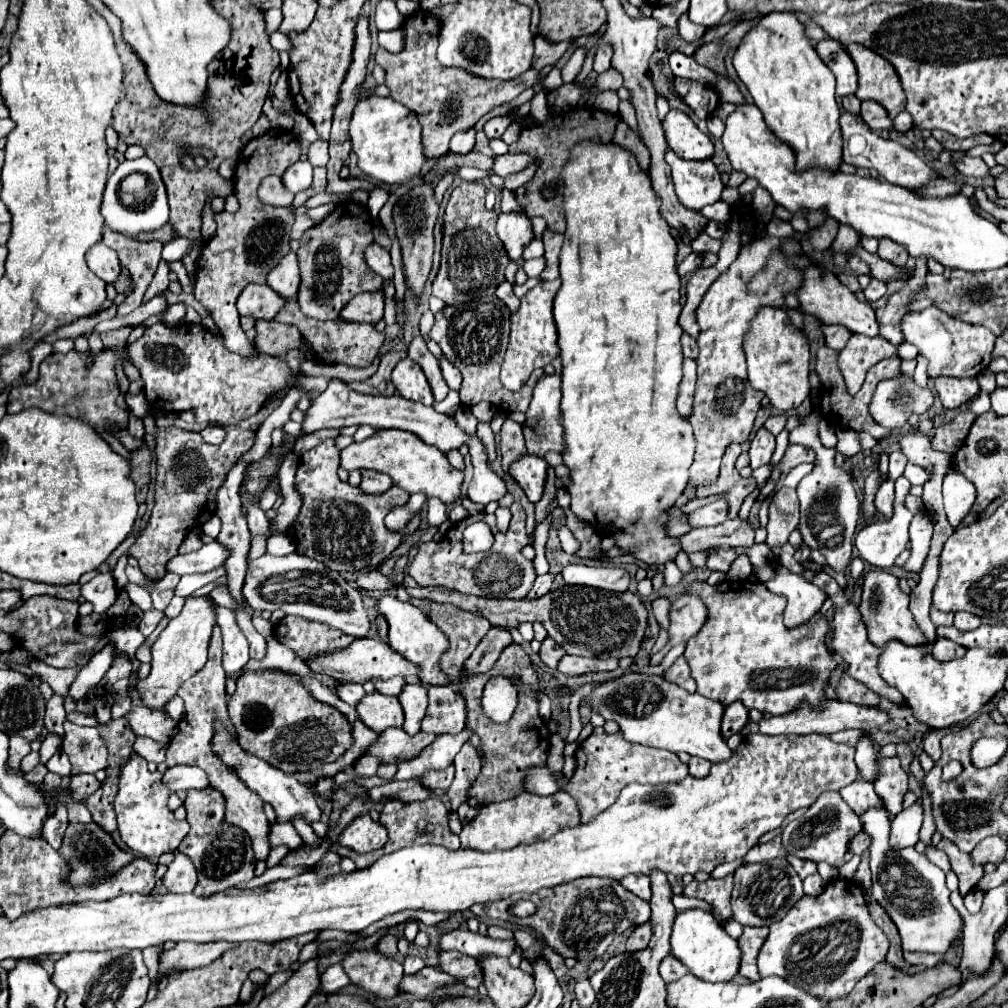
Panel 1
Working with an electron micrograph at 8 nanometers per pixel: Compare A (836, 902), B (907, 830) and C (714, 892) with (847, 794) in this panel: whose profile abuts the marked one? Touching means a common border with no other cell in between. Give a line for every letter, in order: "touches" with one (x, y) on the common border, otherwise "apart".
A: apart
B: apart
C: apart

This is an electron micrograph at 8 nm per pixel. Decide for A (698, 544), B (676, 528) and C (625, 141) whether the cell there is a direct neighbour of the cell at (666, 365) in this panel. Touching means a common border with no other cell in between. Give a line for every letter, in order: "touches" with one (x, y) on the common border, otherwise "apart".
A: touches (680, 543)
B: touches (666, 527)
C: touches (632, 155)

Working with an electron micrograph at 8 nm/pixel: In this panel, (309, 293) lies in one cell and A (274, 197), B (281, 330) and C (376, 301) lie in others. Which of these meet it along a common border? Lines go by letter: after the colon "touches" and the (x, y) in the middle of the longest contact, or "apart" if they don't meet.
A: apart
B: apart
C: touches (365, 291)

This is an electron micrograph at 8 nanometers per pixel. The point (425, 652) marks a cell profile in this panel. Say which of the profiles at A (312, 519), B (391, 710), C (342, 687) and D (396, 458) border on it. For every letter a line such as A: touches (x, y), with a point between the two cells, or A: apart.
A: apart
B: apart
C: apart
D: apart

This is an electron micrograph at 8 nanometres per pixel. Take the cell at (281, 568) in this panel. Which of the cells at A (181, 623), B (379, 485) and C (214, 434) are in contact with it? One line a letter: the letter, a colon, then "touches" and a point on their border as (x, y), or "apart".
A: apart
B: apart
C: apart

